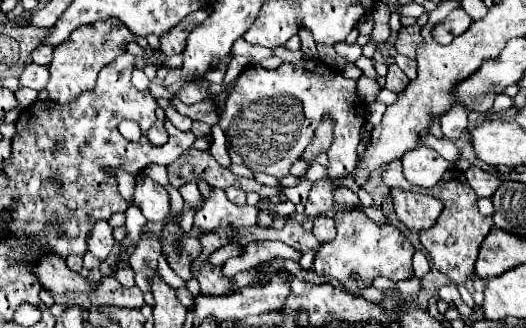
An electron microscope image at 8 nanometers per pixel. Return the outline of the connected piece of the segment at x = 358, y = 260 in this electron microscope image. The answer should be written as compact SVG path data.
M362 209L338 211L334 219L338 229L336 239L320 245L314 259L314 271L318 275L332 275L340 279L350 293L356 293L358 289L368 287L370 281L378 275L388 277L392 281L410 279L414 275L412 271L414 247L396 227L374 223L372 219L364 215Z

